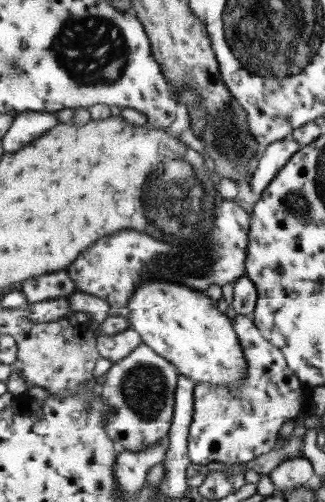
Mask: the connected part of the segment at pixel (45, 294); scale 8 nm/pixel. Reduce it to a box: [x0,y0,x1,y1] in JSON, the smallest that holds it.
[22,271,76,304]

